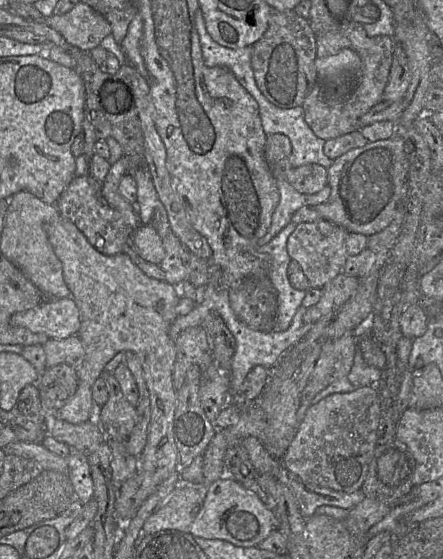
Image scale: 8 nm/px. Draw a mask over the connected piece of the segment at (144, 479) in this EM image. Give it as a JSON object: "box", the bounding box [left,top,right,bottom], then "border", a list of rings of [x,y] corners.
{"box":[47,217,181,526],"border":[[[61,217],[48,224],[47,236],[56,256],[62,263],[63,278],[69,287],[70,296],[79,309],[81,326],[78,335],[84,347],[84,359],[77,369],[77,390],[70,400],[57,407],[56,416],[71,424],[80,424],[95,419],[97,407],[92,399],[92,386],[96,379],[102,376],[105,365],[119,352],[131,351],[138,357],[148,389],[150,422],[146,445],[138,457],[139,468],[137,472],[119,487],[115,502],[115,513],[119,525],[122,526],[135,515],[154,490],[174,470],[179,469],[178,449],[174,438],[174,416],[178,391],[173,384],[176,346],[174,339],[170,336],[170,328],[177,318],[175,309],[181,293],[177,286],[148,277],[124,252],[113,256],[98,252],[83,233],[65,218]]]}

